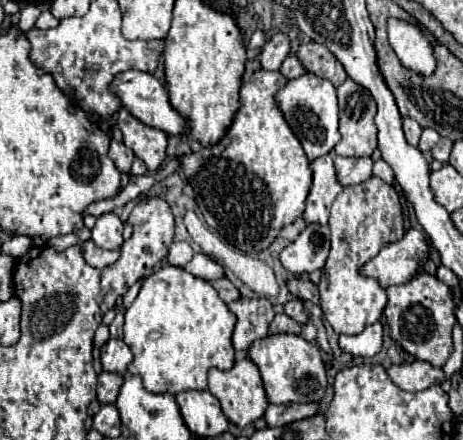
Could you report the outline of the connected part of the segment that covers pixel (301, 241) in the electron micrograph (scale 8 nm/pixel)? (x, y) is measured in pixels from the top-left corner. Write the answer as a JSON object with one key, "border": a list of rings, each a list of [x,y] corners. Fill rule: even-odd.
{"border":[[[309,224],[295,242],[281,252],[281,264],[295,276],[321,270],[329,254],[329,226]]]}

